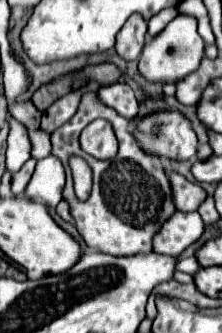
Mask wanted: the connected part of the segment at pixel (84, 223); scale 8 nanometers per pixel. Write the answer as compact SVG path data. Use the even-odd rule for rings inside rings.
M86 93L80 101L76 115L52 133L52 151L64 163L66 173L64 199L68 199L68 203L70 203L70 213L76 219L78 231L90 249L96 249L100 253L108 253L114 257L130 257L130 255L150 253L154 235L176 213L172 187L170 187L170 179L168 179L164 161L158 159L156 155L142 153L140 147L134 143L134 137L128 129L130 129L128 119L120 117L114 109L98 103L96 93ZM96 119L106 119L114 127L114 133L116 133L116 139L120 145L118 155L114 159L100 161L90 155L84 155L84 151L80 149L78 137L80 137L82 129ZM72 155L82 155L82 159L86 159L94 171L92 195L86 201L76 199L68 163Z

